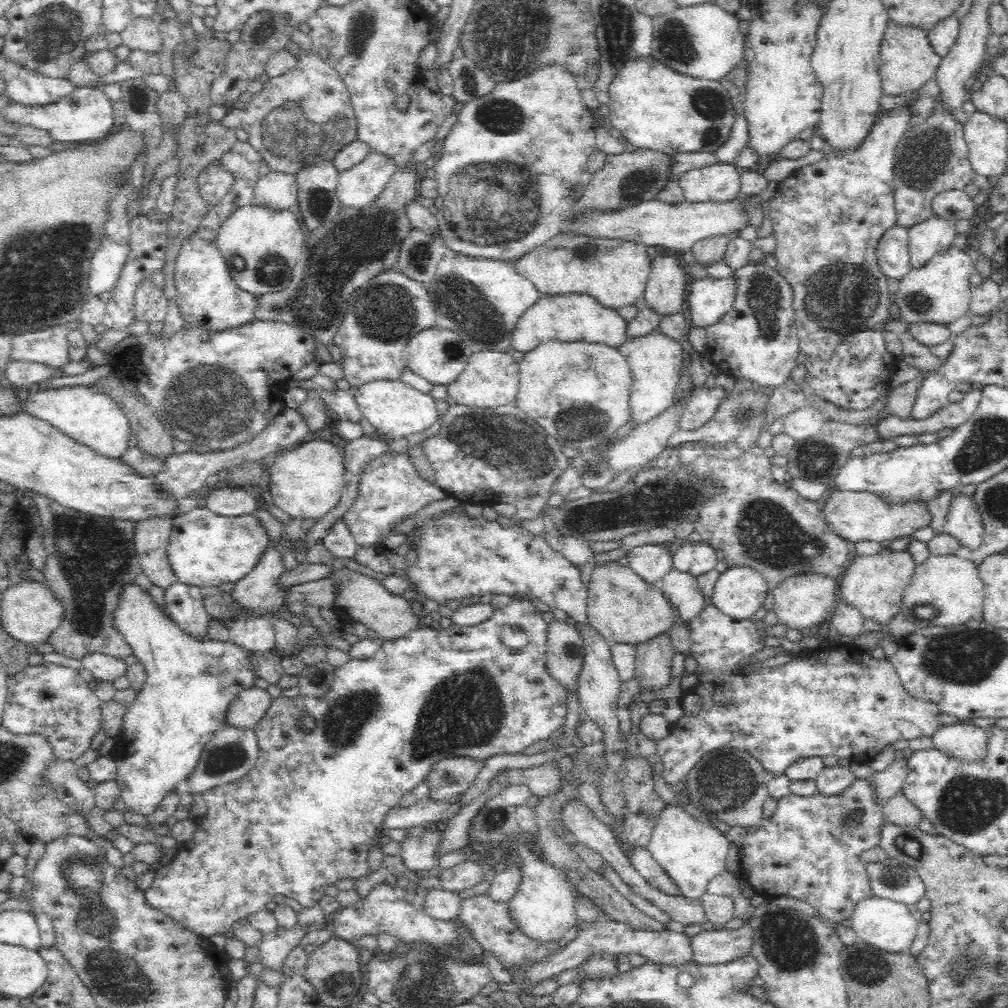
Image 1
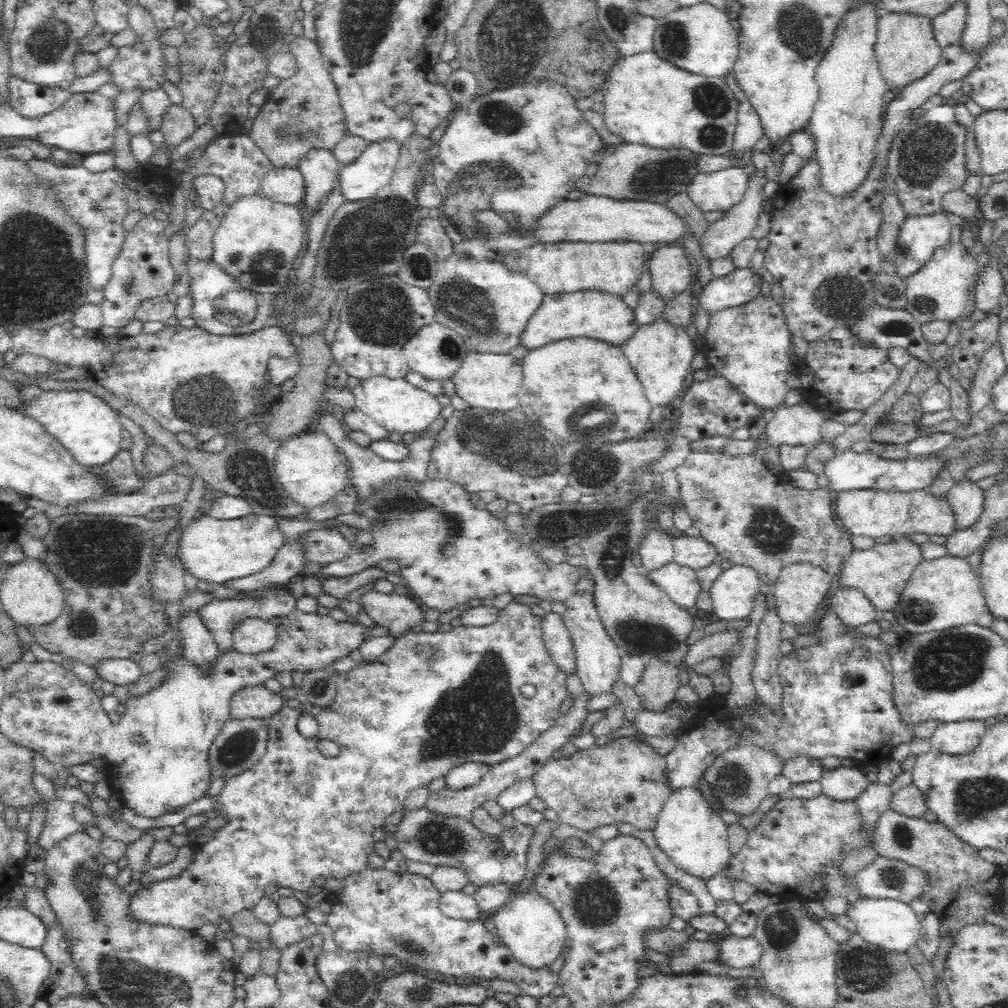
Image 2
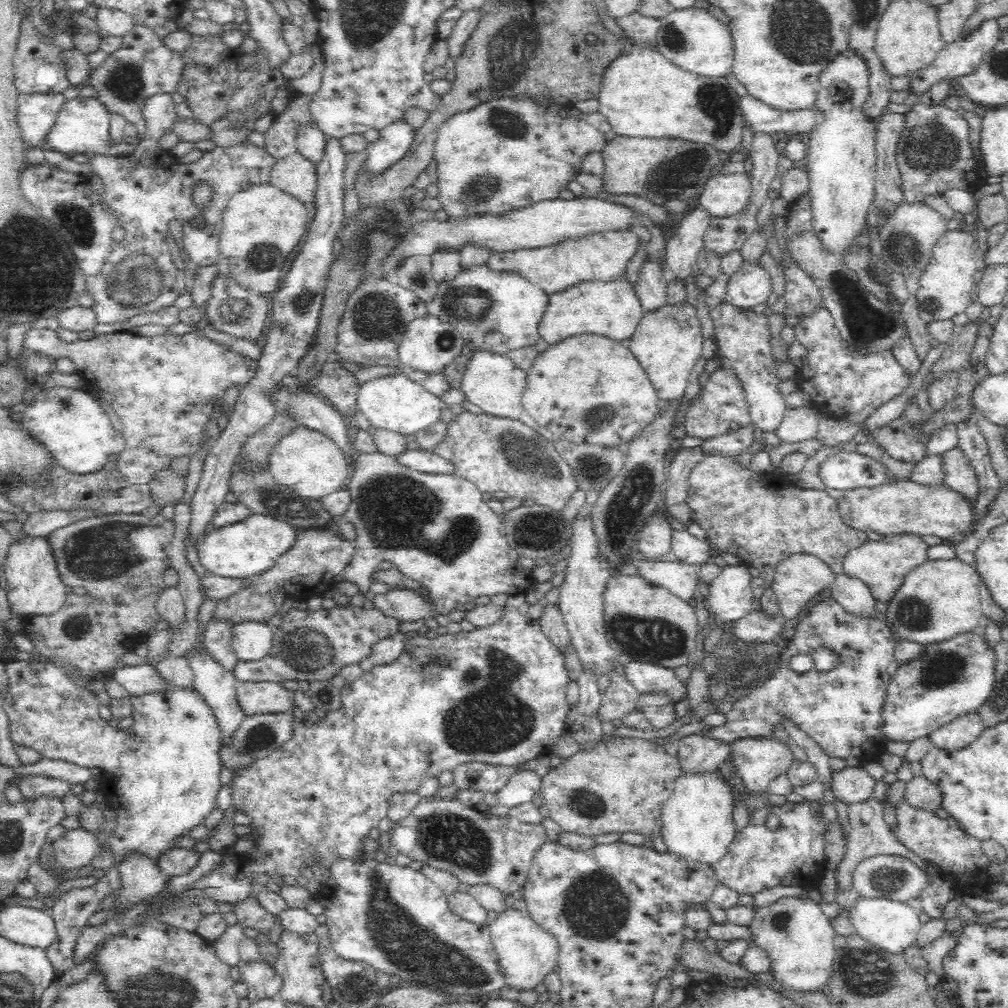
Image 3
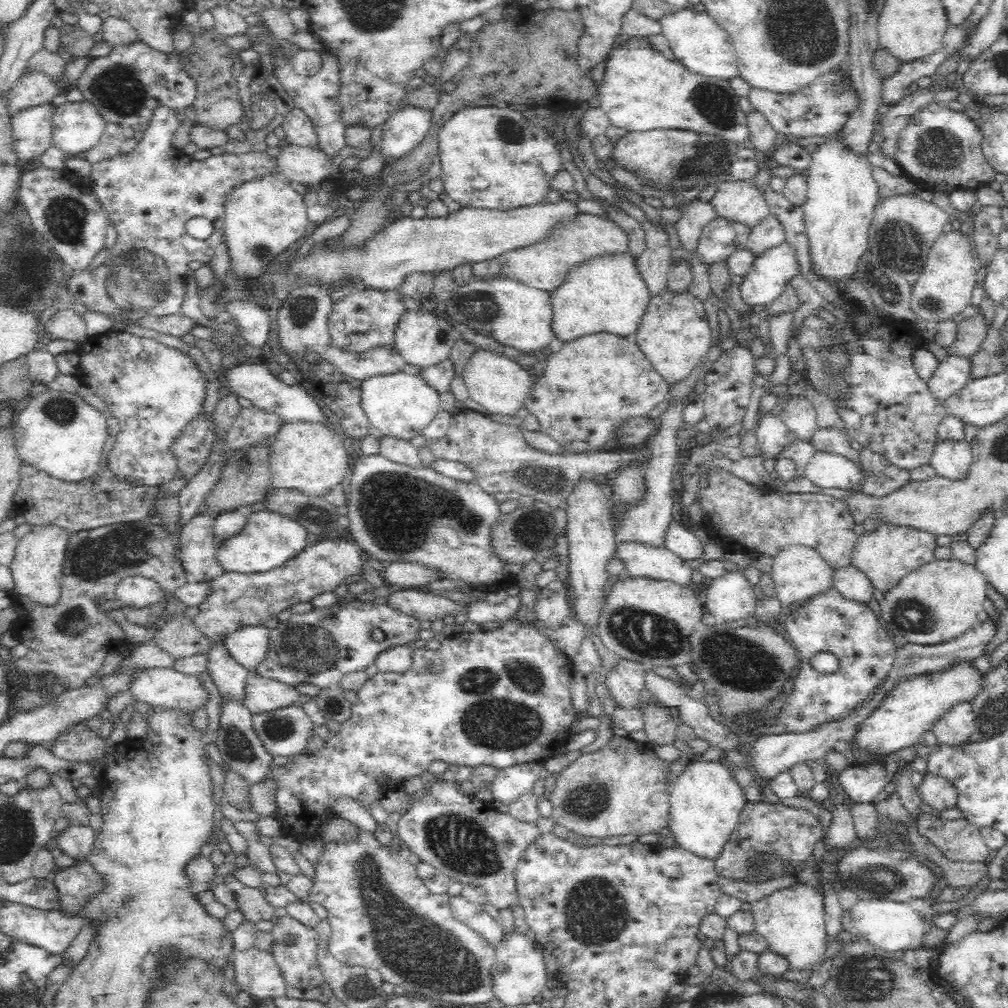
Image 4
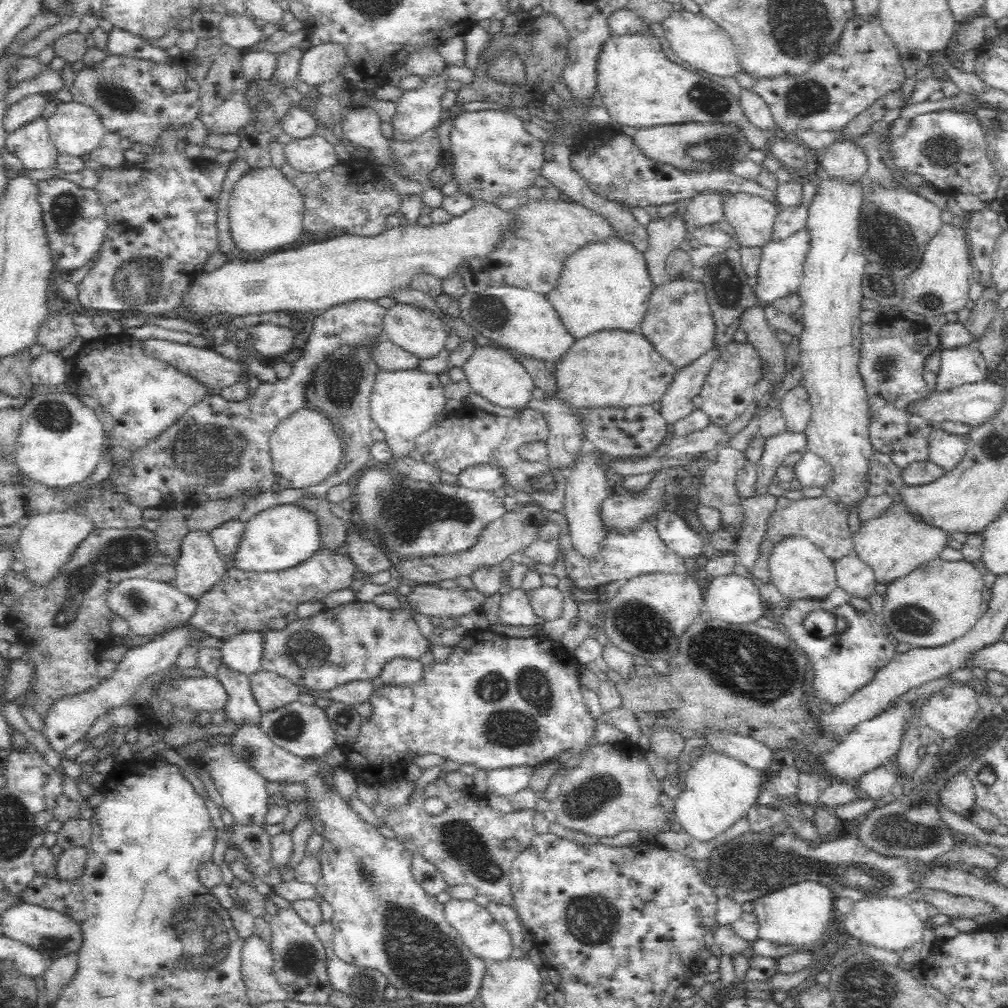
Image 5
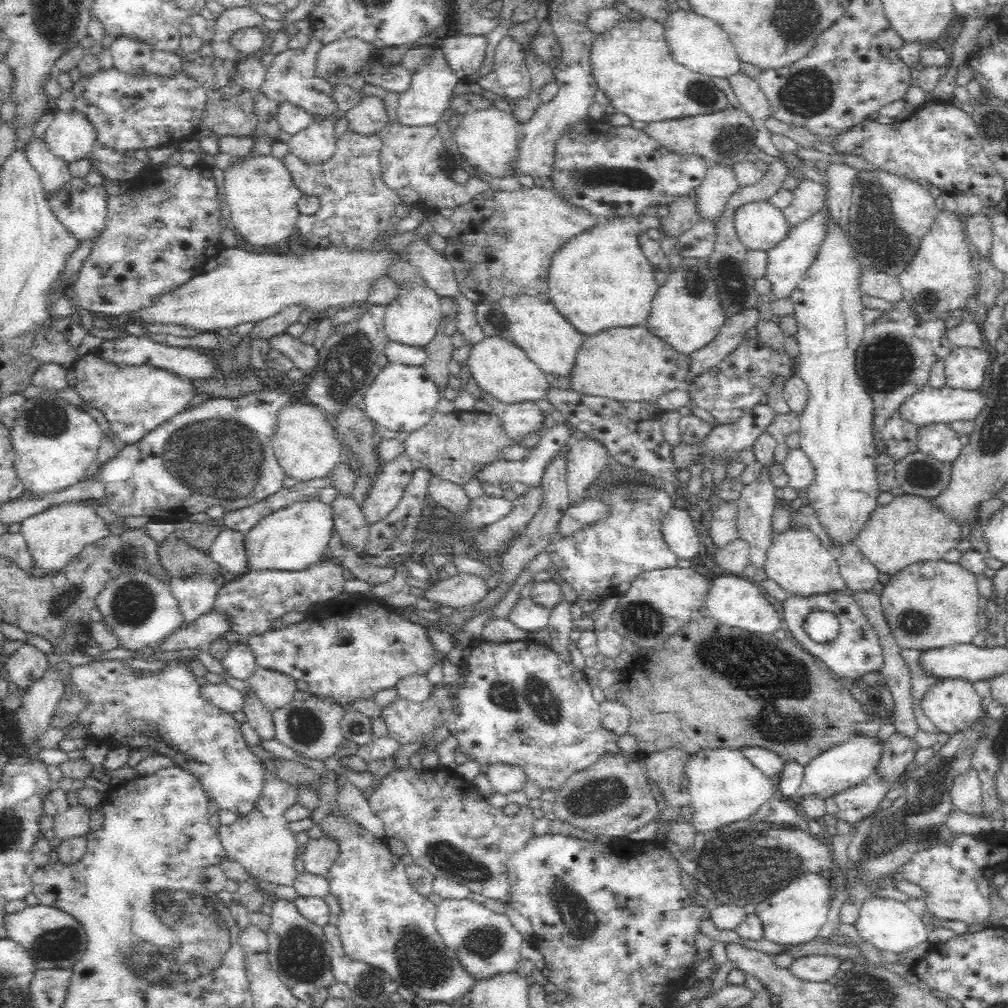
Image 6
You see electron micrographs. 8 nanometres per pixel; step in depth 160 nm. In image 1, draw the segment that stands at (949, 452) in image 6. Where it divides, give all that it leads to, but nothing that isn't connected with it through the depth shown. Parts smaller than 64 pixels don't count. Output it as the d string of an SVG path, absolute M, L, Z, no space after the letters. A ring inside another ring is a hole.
M972 494L952 497L942 530L962 541L963 550L975 549L983 539L982 517Z

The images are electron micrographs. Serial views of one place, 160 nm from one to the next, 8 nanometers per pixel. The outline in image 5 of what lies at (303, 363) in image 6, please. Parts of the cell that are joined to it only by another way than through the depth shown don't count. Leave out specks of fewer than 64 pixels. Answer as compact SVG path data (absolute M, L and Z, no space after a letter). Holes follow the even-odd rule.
M259 323L247 328L248 340L262 356L283 356L294 351L296 334L288 327Z

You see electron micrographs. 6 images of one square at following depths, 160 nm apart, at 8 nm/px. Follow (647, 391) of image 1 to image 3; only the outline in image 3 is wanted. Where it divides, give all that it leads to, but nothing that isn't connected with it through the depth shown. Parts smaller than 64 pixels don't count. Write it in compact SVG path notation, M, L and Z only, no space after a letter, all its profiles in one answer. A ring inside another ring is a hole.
M688 301L674 304L667 302L644 313L629 339L629 348L654 383L658 398L671 401L682 397L692 369L701 358L705 341L694 304Z

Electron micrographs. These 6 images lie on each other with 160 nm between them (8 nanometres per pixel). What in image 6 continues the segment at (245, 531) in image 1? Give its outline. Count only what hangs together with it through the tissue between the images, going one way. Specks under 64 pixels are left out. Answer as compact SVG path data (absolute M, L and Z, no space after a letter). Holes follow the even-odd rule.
M317 495L293 502L272 514L267 514L245 536L245 553L250 570L306 570L327 556L328 544L334 535L333 508Z

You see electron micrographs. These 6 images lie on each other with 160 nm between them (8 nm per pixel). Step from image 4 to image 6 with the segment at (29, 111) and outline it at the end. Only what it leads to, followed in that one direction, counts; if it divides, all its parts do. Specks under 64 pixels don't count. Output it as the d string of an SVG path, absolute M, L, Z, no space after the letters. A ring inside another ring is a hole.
M34 138L26 146L26 153L28 153L28 160L34 165L34 169L41 178L47 197L58 194L58 190L62 190L62 186L70 182L71 172L68 163L54 156L44 140Z

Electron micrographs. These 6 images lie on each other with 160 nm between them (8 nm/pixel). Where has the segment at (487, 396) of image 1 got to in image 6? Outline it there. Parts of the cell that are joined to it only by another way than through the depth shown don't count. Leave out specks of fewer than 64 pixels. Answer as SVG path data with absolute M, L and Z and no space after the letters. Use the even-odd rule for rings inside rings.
M485 336L473 345L466 361L479 388L508 404L546 399L552 388L552 378L532 362L518 344L502 336Z

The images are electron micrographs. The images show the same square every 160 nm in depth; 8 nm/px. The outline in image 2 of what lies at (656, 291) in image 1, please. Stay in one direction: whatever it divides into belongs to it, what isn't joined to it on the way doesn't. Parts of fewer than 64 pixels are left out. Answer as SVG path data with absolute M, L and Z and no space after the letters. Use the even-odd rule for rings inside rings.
M683 242L658 245L658 250L651 254L647 266L652 277L652 288L662 293L664 300L694 283L689 259Z

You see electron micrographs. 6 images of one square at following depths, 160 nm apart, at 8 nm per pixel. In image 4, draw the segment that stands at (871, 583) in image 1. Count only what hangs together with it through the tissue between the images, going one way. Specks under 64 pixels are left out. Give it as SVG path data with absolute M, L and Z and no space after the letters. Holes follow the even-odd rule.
M882 523L876 530L864 531L852 551L851 563L872 581L874 588L886 592L903 576L935 559L936 535L904 525Z

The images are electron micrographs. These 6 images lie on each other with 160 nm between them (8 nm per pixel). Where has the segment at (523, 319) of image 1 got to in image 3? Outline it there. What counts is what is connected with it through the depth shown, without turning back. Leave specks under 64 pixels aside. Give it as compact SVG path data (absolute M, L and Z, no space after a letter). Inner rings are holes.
M625 275L618 280L586 280L549 294L548 308L538 329L541 338L550 346L585 334L622 341L632 337L644 313L635 284L631 284Z

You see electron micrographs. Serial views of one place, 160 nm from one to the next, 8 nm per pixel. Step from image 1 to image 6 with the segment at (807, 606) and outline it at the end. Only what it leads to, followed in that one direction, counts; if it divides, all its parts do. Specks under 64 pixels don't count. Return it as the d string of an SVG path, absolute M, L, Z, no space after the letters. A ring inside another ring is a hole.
M798 523L790 526L776 538L771 537L771 543L766 551L763 568L770 580L776 581L788 594L810 596L812 593L825 593L839 590L851 594L844 577L840 574L835 552L825 549L820 537L812 529Z

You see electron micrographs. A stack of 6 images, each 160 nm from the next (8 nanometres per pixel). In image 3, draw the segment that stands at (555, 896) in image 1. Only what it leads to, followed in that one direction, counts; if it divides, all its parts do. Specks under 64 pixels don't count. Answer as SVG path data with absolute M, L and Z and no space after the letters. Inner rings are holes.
M509 906L504 912L498 913L496 920L492 921L488 927L505 986L511 990L536 991L536 986L542 984L548 974L556 972L557 942L552 935L533 923L527 911L512 909Z

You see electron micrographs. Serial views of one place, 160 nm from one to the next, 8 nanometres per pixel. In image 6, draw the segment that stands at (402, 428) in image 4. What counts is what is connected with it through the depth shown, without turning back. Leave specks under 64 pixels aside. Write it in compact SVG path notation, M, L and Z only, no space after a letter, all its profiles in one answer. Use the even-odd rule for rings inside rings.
M385 364L374 377L363 398L366 413L381 428L399 431L402 436L424 426L435 413L439 392L423 366ZM406 454L392 462L383 462L382 472L378 474L370 495L361 504L365 526L384 520L398 506L414 472L410 457Z

